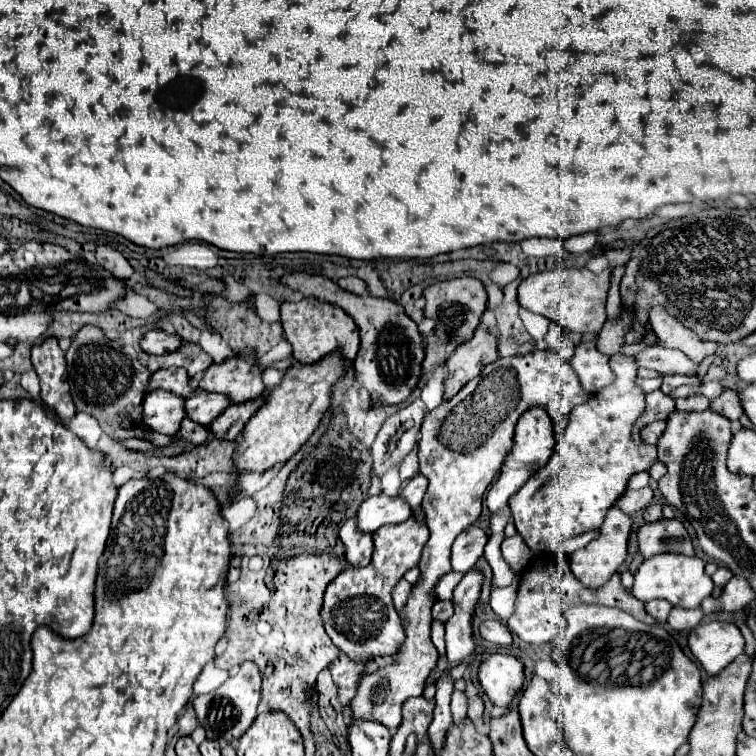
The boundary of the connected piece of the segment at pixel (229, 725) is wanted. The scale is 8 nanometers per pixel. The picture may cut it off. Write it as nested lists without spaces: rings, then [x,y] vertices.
[[[244,662],[238,674],[230,676],[218,690],[194,698],[192,706],[196,712],[198,724],[206,730],[208,740],[234,742],[252,726],[256,718],[256,706],[260,700],[260,684],[262,684],[262,676],[258,666],[254,662]]]

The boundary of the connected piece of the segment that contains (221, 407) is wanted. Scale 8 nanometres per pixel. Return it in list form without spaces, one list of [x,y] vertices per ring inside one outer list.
[[[196,392],[190,398],[184,398],[184,410],[188,418],[194,418],[200,426],[208,426],[218,414],[222,414],[230,406],[230,400],[222,394],[206,394]]]

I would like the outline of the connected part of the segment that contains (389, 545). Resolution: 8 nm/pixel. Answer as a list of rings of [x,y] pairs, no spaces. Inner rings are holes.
[[[412,514],[406,522],[382,526],[374,534],[372,562],[366,568],[342,570],[326,588],[322,620],[332,642],[352,660],[366,662],[376,654],[394,654],[404,642],[404,628],[392,604],[392,588],[396,582],[420,562],[422,548],[428,540],[428,528]]]

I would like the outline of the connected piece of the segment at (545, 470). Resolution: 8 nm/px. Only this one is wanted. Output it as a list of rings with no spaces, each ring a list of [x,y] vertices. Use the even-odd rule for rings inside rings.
[[[610,356],[612,370],[616,374],[616,380],[612,386],[602,388],[596,392],[586,404],[580,404],[572,410],[570,414],[570,424],[566,428],[566,434],[558,440],[556,450],[552,458],[548,460],[546,466],[542,466],[508,502],[516,532],[524,538],[526,546],[532,550],[535,555],[546,553],[546,542],[549,538],[572,538],[576,534],[600,530],[606,512],[614,506],[614,502],[622,496],[626,490],[628,478],[636,472],[650,470],[650,466],[656,462],[656,446],[646,446],[644,442],[634,444],[630,430],[632,424],[640,418],[644,410],[644,392],[642,388],[636,386],[636,370],[638,364],[634,362],[632,356]]]

